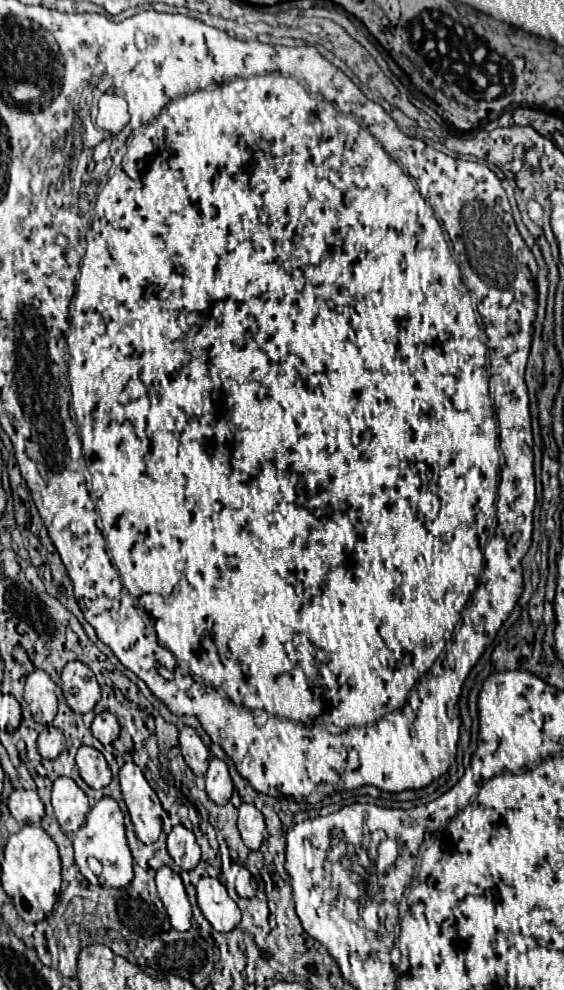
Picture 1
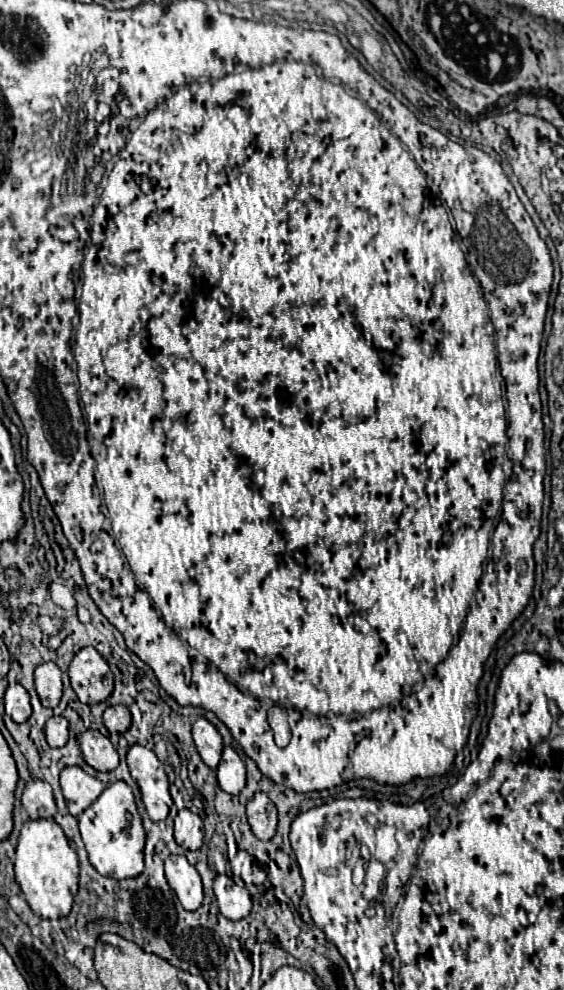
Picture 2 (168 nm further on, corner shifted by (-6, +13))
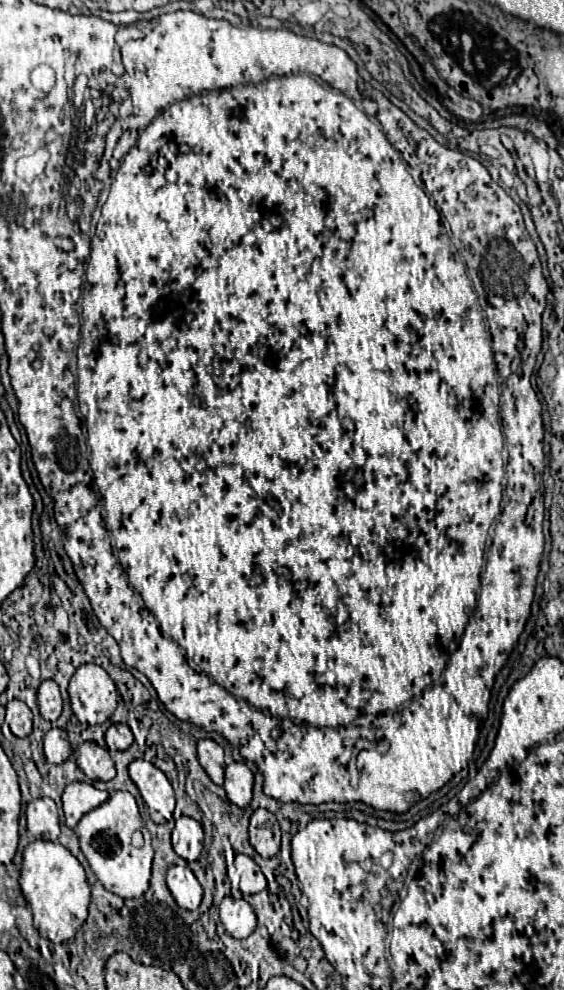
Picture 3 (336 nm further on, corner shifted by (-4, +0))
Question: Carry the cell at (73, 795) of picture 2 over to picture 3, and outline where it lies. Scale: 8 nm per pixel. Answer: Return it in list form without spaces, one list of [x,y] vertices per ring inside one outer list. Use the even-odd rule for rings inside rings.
[[[71,783],[63,791],[63,811],[67,827],[75,827],[79,819],[91,809],[103,805],[109,799],[107,791],[99,791],[89,783]]]

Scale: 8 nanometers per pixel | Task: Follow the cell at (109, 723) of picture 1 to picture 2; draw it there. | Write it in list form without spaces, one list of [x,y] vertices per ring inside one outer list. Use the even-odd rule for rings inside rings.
[[[109,706],[103,712],[103,722],[111,734],[123,734],[131,726],[131,712],[127,706]]]

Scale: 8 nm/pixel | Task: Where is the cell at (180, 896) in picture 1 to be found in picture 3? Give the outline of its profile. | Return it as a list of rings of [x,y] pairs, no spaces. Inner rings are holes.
[[[171,867],[167,873],[167,887],[175,901],[179,903],[179,907],[189,911],[199,907],[203,889],[189,867]]]

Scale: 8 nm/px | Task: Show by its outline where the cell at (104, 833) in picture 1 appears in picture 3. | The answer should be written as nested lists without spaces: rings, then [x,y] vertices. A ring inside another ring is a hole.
[[[115,791],[103,805],[89,811],[75,827],[75,833],[79,837],[83,855],[87,857],[93,873],[107,891],[125,899],[133,899],[141,897],[149,889],[151,861],[153,861],[151,837],[139,815],[137,801],[129,791]],[[133,831],[141,831],[145,837],[145,845],[141,849],[135,849],[131,845]]]

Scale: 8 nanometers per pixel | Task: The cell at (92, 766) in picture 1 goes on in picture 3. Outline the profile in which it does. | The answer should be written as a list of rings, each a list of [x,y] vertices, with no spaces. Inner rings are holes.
[[[83,743],[75,751],[77,765],[89,779],[99,779],[99,781],[111,781],[115,777],[115,765],[109,757],[109,751],[99,747],[97,743]]]

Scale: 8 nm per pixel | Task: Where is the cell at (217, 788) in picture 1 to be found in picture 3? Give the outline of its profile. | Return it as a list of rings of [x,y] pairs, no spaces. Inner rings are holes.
[[[229,763],[225,771],[225,783],[223,783],[227,797],[237,807],[245,809],[251,803],[253,797],[253,773],[245,763]]]

